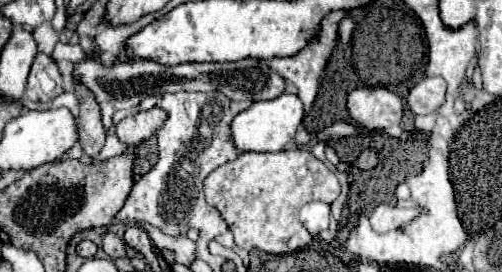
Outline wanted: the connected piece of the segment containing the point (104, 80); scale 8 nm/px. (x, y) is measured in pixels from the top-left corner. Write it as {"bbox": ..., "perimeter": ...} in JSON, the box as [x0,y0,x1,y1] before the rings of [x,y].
{"bbox":[73,59,285,131],"perimeter":[[[87,59],[75,65],[73,77],[79,79],[83,85],[87,85],[97,103],[101,105],[103,113],[103,125],[107,131],[113,131],[113,113],[125,107],[131,107],[131,103],[139,103],[147,95],[163,95],[163,93],[175,93],[175,91],[221,91],[233,101],[269,101],[279,97],[285,91],[285,79],[267,67],[259,59],[241,59],[235,63],[183,63],[175,67],[165,67],[155,61],[123,61],[117,59],[113,65],[103,65],[97,59]]]}

